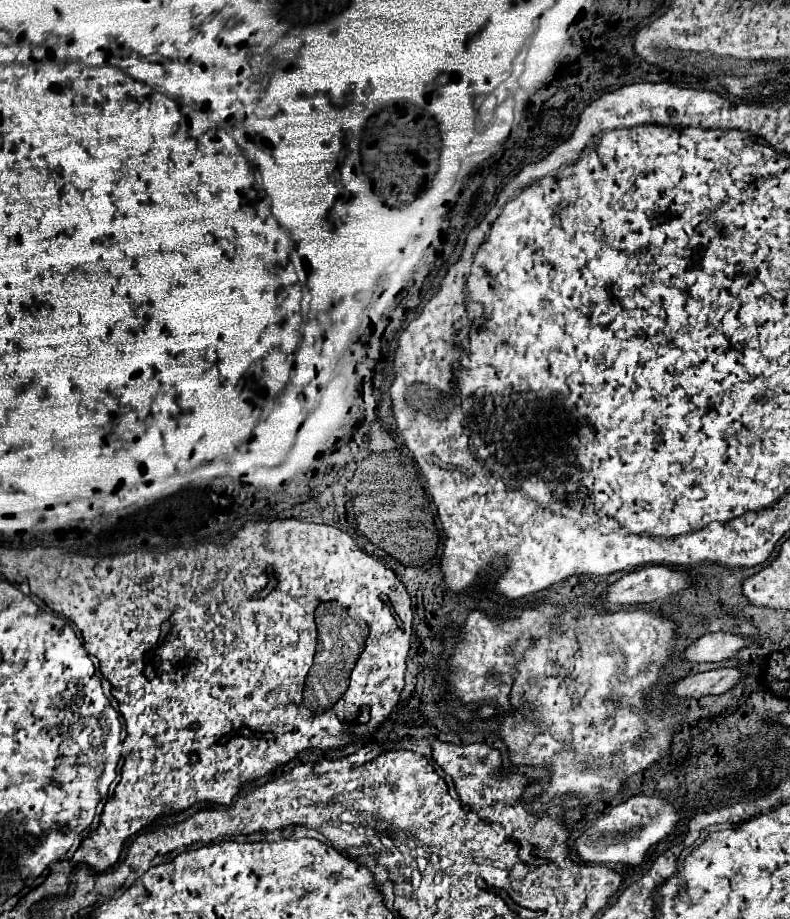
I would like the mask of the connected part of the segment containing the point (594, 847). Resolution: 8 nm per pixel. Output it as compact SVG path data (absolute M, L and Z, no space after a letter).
M635 795L627 801L615 805L603 819L599 819L591 829L587 829L577 841L575 851L583 861L589 863L627 863L639 865L647 849L667 837L677 823L677 807L669 801L657 797Z

